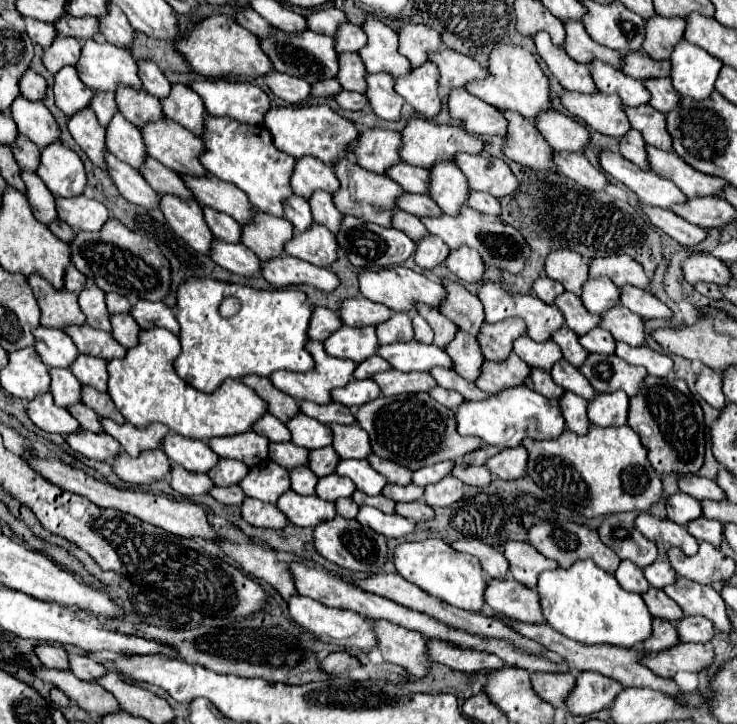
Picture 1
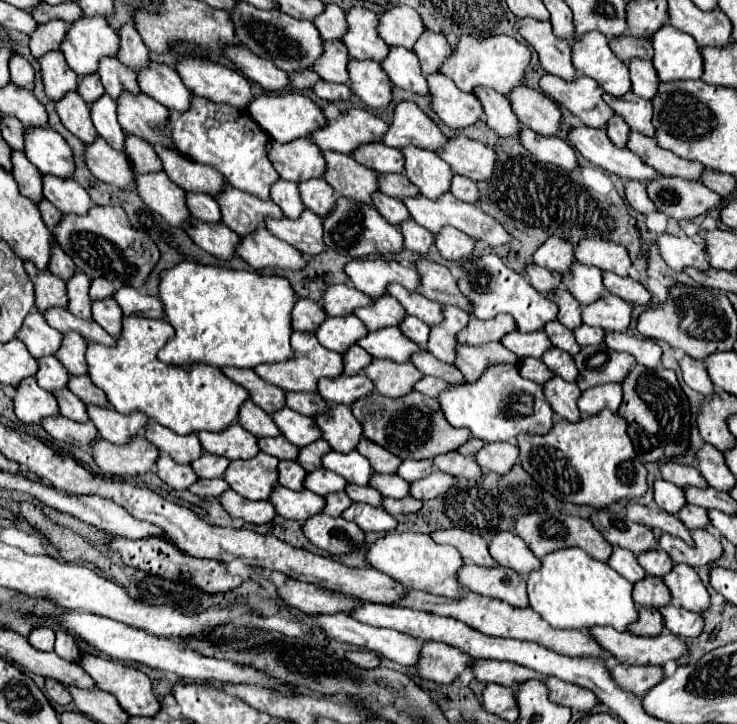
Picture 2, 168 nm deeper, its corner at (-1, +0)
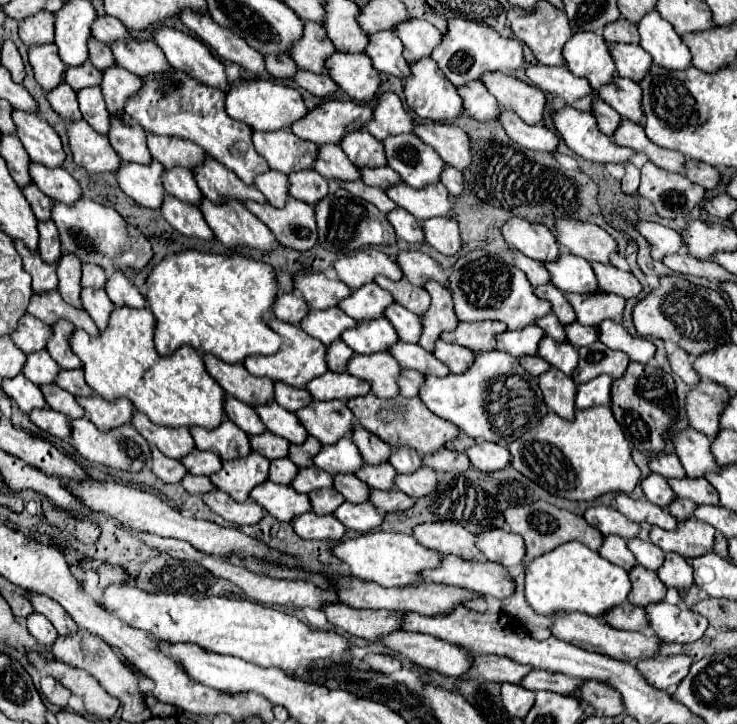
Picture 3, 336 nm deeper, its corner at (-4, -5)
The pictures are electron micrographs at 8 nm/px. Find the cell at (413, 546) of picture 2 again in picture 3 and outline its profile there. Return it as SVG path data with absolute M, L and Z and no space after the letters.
M368 532L358 538L348 538L334 548L334 554L350 566L352 576L382 584L386 588L404 588L406 584L420 584L422 572L426 568L436 568L438 564L442 564L442 554L438 550L424 548L410 534L390 532Z

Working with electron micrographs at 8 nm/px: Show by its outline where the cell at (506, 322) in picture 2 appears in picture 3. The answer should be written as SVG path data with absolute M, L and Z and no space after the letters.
M460 322L456 330L444 332L440 338L450 344L460 344L470 350L494 350L494 340L498 334L506 332L502 322Z

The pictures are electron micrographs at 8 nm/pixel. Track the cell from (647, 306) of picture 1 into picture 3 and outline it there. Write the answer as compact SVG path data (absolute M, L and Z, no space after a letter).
M594 262L592 268L598 278L598 286L604 292L618 294L626 300L636 298L642 292L642 284L634 278L632 272L624 272L624 270L610 266L610 264L600 264L600 262Z

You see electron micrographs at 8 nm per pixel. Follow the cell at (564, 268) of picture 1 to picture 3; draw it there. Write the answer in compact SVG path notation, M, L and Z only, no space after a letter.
M512 218L502 226L502 236L510 248L516 248L542 264L554 262L560 256L554 232L542 224L530 224L524 218Z

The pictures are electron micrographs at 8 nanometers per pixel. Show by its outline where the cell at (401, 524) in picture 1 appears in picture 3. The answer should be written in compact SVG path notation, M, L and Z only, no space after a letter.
M364 502L364 504L342 504L334 516L346 526L346 528L352 528L356 532L370 532L374 528L378 528L382 524L382 516L378 514L378 510L374 508L372 502Z

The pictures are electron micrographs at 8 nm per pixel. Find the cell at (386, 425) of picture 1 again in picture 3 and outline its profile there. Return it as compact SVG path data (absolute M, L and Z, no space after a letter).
M368 394L368 396L358 396L358 398L348 400L348 408L354 412L354 416L358 418L358 424L362 428L376 434L380 440L384 440L392 448L400 448L402 444L406 444L406 446L414 448L416 452L420 452L422 456L438 452L440 448L444 448L446 442L456 440L460 434L460 430L454 428L454 424L432 414L420 398L396 396L396 398L382 400L374 394Z

